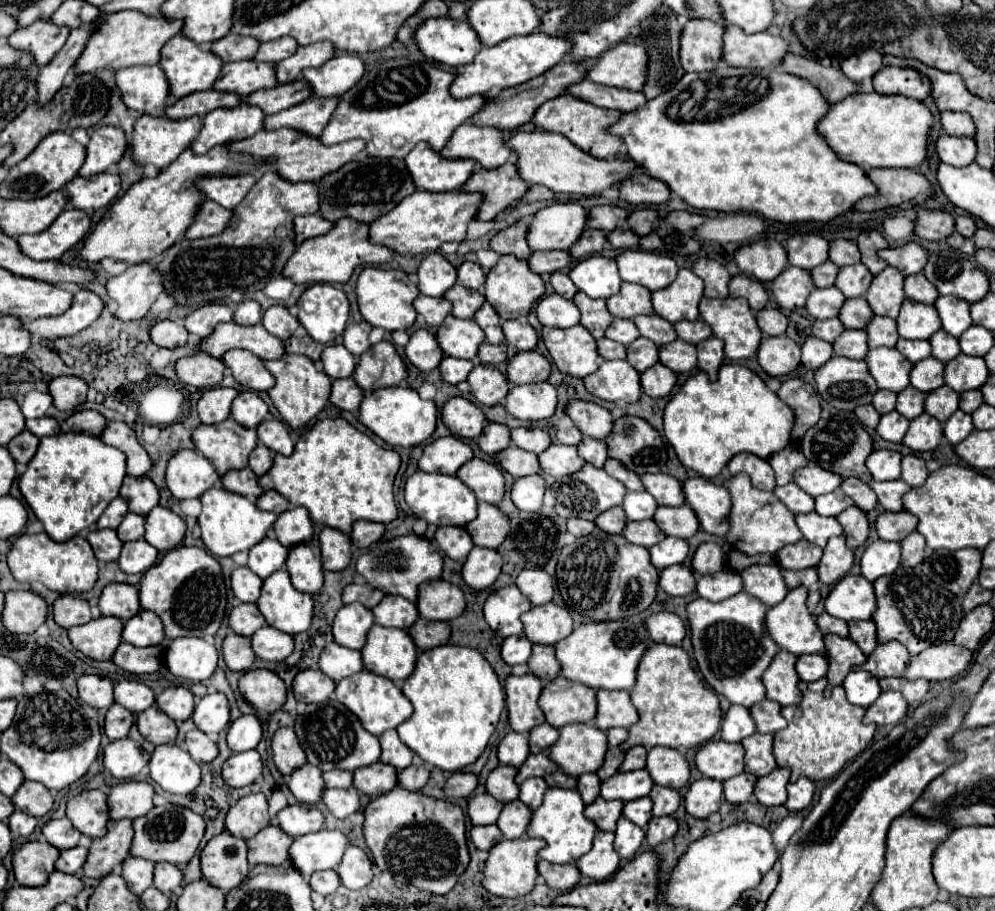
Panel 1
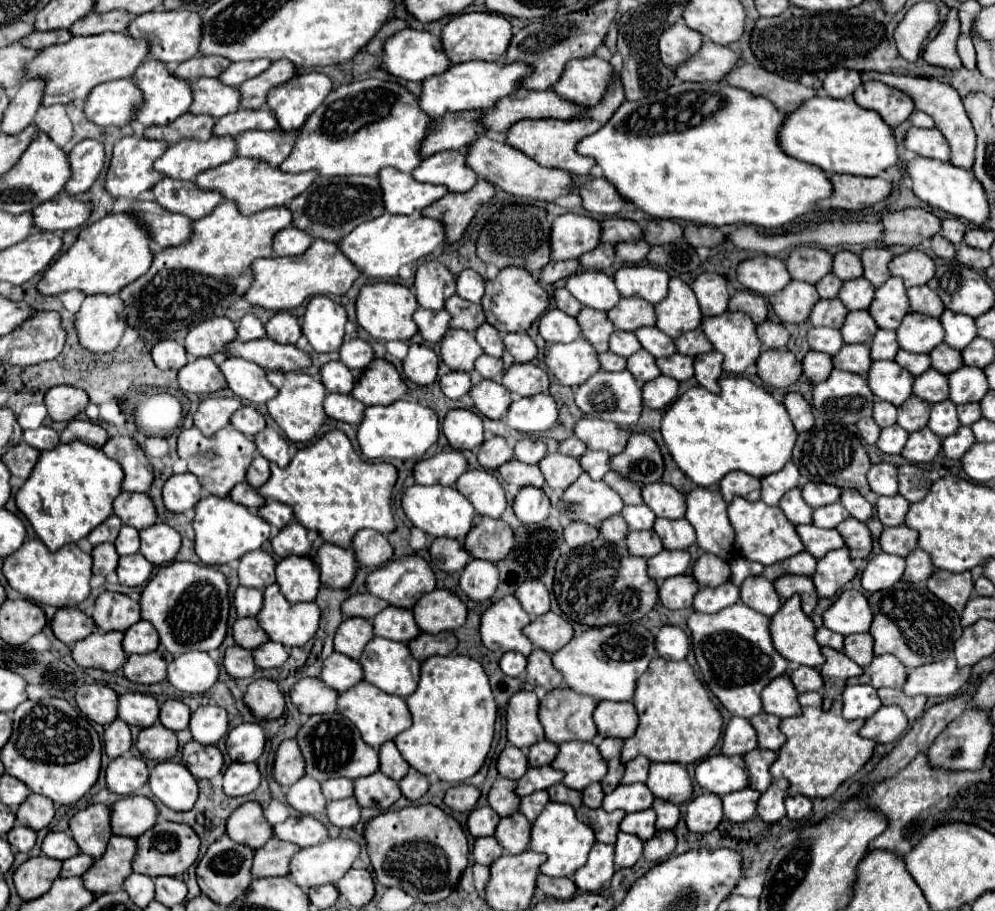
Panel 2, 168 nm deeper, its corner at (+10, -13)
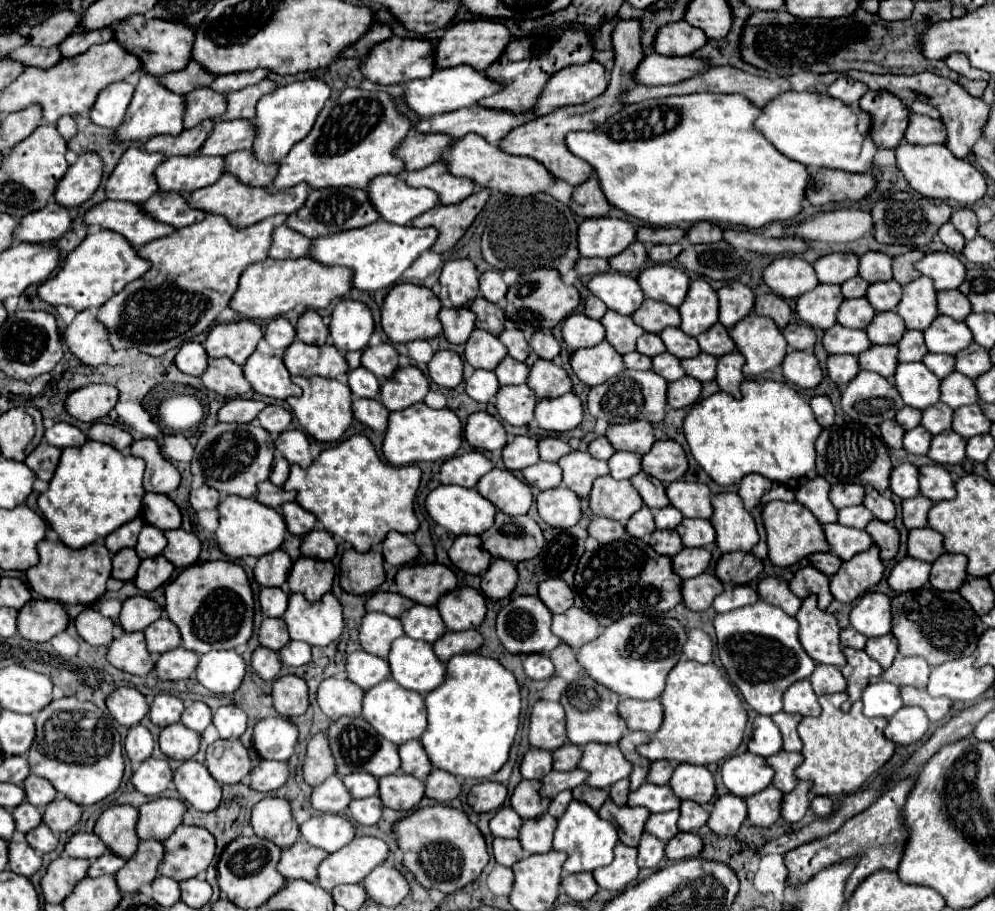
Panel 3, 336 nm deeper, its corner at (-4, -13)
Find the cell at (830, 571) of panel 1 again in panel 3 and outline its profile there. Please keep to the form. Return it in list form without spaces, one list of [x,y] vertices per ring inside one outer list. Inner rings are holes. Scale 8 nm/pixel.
[[[870,547],[868,551],[844,561],[840,571],[830,577],[830,591],[834,599],[842,603],[852,603],[862,597],[868,589],[876,587],[884,575],[884,563],[880,559],[880,547]]]

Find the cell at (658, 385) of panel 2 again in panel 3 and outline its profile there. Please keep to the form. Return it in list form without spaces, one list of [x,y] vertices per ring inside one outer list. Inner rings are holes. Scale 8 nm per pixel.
[[[684,377],[678,379],[674,383],[670,383],[668,387],[668,405],[674,409],[684,409],[694,405],[700,399],[702,393],[702,383],[694,377]]]

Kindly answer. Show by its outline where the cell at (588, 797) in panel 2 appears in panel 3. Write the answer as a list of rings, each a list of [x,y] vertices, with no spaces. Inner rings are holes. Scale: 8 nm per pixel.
[[[622,779],[622,781],[618,781],[618,783],[614,783],[614,785],[610,787],[610,799],[612,799],[616,805],[626,805],[628,793],[630,793],[630,781],[628,781],[628,779]]]

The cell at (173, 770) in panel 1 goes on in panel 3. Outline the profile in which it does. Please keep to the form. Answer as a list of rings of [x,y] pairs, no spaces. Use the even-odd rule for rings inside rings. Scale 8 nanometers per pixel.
[[[190,759],[174,771],[174,785],[182,801],[188,801],[198,811],[216,811],[222,799],[222,787],[214,781],[210,771]]]

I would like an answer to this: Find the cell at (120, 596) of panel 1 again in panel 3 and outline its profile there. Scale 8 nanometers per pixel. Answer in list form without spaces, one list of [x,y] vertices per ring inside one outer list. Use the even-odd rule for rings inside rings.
[[[136,595],[124,601],[122,613],[120,613],[120,625],[124,631],[144,631],[150,623],[162,617],[162,607],[146,597],[146,595]]]

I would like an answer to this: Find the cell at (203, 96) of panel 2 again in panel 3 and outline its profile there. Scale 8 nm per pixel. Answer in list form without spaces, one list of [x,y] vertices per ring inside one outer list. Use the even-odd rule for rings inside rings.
[[[196,89],[186,95],[184,105],[184,129],[198,125],[204,119],[212,119],[224,113],[224,95],[216,95],[212,89]]]

